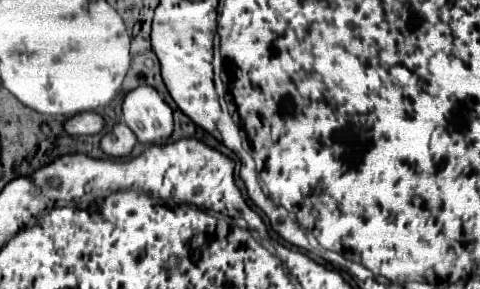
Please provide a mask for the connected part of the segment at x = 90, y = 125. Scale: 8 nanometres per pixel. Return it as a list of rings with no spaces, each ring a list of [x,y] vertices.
[[[80,112],[64,122],[64,130],[70,136],[82,136],[82,134],[98,134],[102,130],[104,122],[102,116],[96,112]]]

